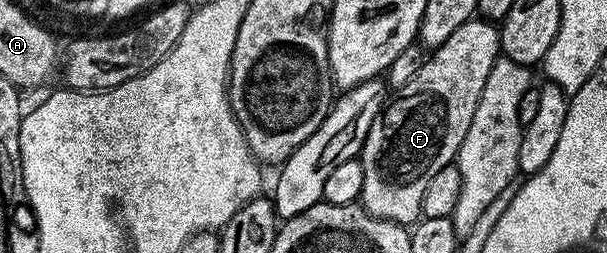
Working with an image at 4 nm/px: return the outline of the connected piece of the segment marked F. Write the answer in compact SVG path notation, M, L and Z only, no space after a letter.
M485 19L465 21L460 27L456 27L456 31L452 31L452 35L448 35L439 49L433 50L432 56L424 61L419 73L406 85L405 92L395 96L398 98L394 102L391 100L383 108L372 123L360 154L364 167L360 204L367 213L407 227L413 226L422 217L424 191L428 191L428 183L436 179L437 173L444 171L444 167L451 165L457 158L460 143L464 143L464 135L468 135L472 115L476 115L480 91L484 91L488 71L492 71L499 56L499 26Z

